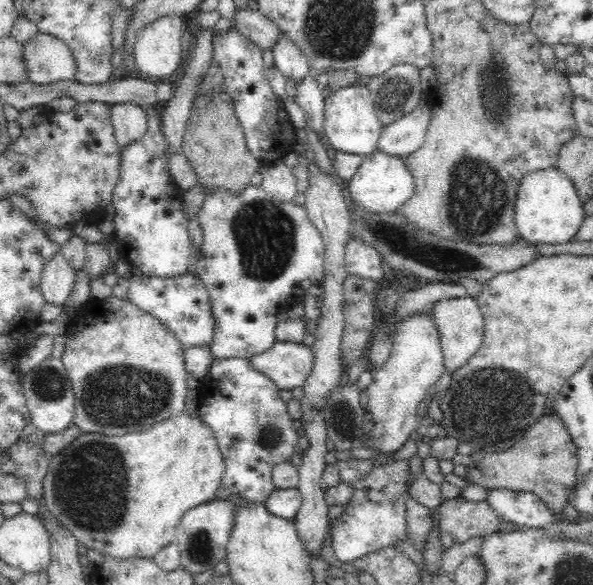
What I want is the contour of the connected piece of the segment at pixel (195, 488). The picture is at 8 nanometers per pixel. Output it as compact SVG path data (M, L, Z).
M182 411L182 413L174 415L170 419L164 419L164 421L154 423L151 427L142 429L142 431L128 433L128 435L122 435L122 437L82 432L80 437L76 437L63 451L52 456L48 474L44 475L42 481L42 490L44 490L44 499L42 501L46 504L48 512L54 515L62 526L70 530L76 536L76 540L85 545L87 549L94 549L100 554L109 555L116 559L152 558L154 554L166 547L166 544L175 541L178 522L188 510L215 499L216 490L222 485L224 469L224 457L219 450L214 432L200 419L198 413Z

